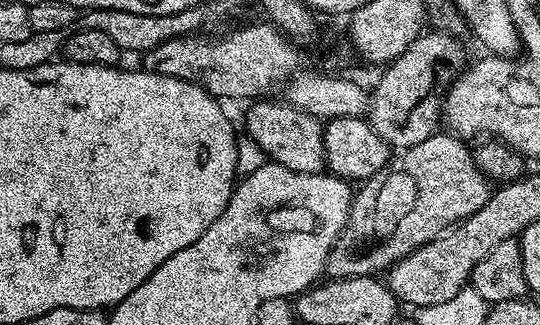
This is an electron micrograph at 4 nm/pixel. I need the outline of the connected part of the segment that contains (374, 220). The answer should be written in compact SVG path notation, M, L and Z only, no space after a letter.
M435 133L428 137L428 141L420 141L420 145L412 145L395 154L384 170L365 180L359 186L362 188L353 192L348 221L326 258L325 274L330 279L351 279L361 275L381 276L401 259L408 257L408 253L420 249L443 231L449 231L462 220L472 217L476 209L488 202L492 194L492 183L476 165L473 150L457 135L442 134Z

